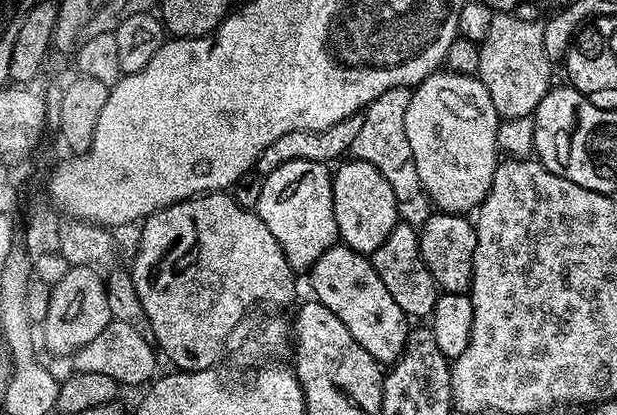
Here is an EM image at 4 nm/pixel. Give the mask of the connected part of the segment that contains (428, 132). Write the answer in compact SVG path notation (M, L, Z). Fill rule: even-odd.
M437 71L411 90L410 107L406 107L406 140L418 167L421 190L436 204L437 210L468 215L479 210L494 183L498 164L499 129L502 118L490 100L490 91L480 82L479 76L467 77L447 71Z

